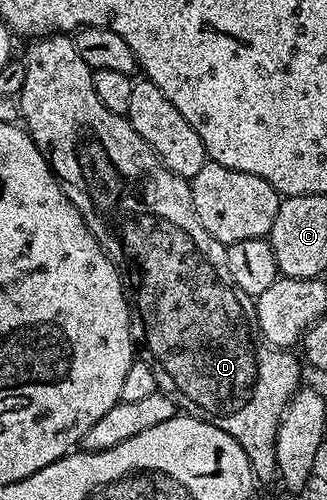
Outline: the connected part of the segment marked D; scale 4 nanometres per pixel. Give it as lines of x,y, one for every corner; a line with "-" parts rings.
50,33
45,37
38,37
33,40
34,43
30,48
27,49
26,55
24,55
24,62
26,65
26,76
24,77
24,85
21,91
21,94
17,96
18,106
20,108
20,119
26,128
26,132
32,137
32,141
40,149
40,153
44,158
50,163
50,168
54,171
54,175
58,178
58,182
62,184
64,193
72,201
72,205
76,205
76,209
84,217
84,221
88,225
88,229
96,237
96,241
100,246
102,246
103,251
105,251
106,256
113,261
114,266
118,268
119,272
124,273
124,286
128,296
128,302
130,305
130,335
134,338
135,344
140,345
140,355
145,362
150,364
152,373
156,377
158,382
158,390
162,394
167,395
173,403
177,403
179,408
185,414
193,415
195,419
204,421
208,425
216,425
216,429
224,429
224,433
231,435
235,441
240,445
240,449
244,449
244,453
248,457
248,461
252,465
254,470
255,480
262,481
262,479
274,479
278,466
276,465
276,435
278,433
278,426
280,425
280,417
284,413
284,409
288,405
288,401
293,397
295,391
299,390
300,382
298,383
298,378
301,377
302,371
298,368
298,359
286,349
279,349
277,347
271,347
269,343
263,341
258,334
258,324
254,317
254,304
255,300
248,293
244,293
244,289
240,289
236,285
236,281
232,281
232,273
228,273
228,257
226,256
227,244
216,241
216,237
212,237
212,233
208,233
208,229
204,229
204,225
200,225
200,221
196,217
196,209
194,208
194,202
192,201
192,193
190,192
190,184
187,180
182,179
179,175
174,175
170,170
166,168
165,165
158,159
158,154
153,151
148,144
140,137
140,133
136,133
136,129
132,129
130,120
124,115
117,115
112,113
112,109
104,109
104,105
100,101
100,97
96,97
96,85
94,84
94,72
91,71
90,66
85,63
80,57
80,53
76,53
76,45
74,44
73,38
66,33

